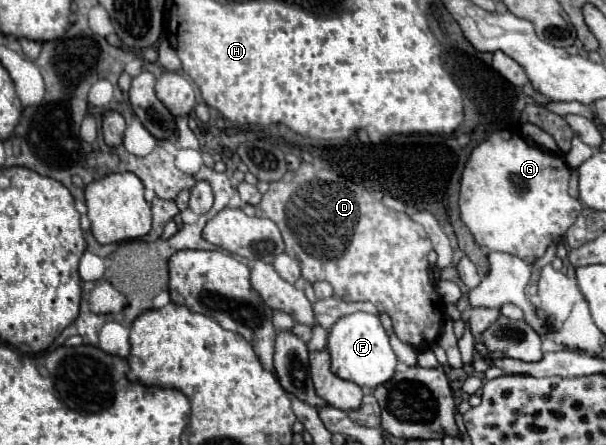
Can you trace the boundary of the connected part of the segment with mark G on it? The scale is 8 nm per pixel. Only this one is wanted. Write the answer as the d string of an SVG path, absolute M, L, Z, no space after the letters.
M499 129L491 133L485 141L481 141L471 151L465 163L461 191L459 191L461 221L469 227L479 247L485 245L489 251L503 251L521 257L527 263L533 263L539 257L543 257L549 245L565 237L567 229L575 223L577 215L583 209L581 201L573 199L567 193L567 185L569 185L569 167L561 155L549 153L525 141L519 133L513 133L509 129Z

